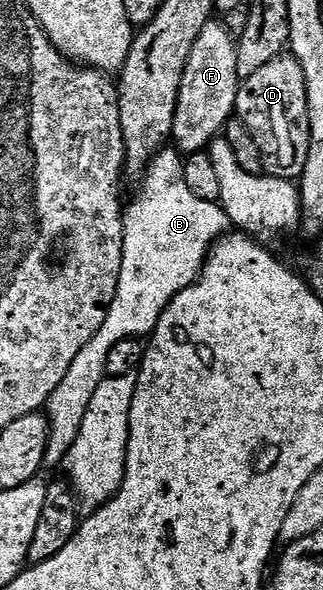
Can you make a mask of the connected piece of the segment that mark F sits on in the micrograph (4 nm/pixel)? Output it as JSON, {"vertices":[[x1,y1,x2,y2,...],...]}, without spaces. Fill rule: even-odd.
{"vertices":[[210,20,199,32,195,48,187,60,179,88,177,111,173,121,172,141,182,155,204,151,224,131,237,108,237,44,234,31,221,20]]}

